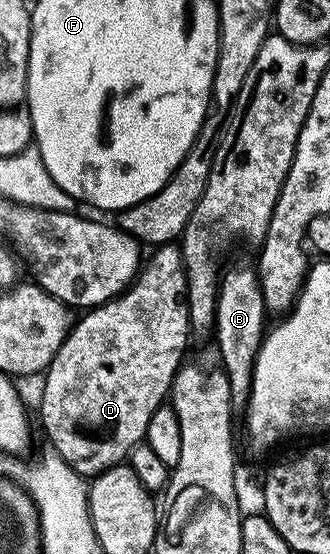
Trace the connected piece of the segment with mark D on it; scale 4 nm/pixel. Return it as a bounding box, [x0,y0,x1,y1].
[41,243,191,478]

